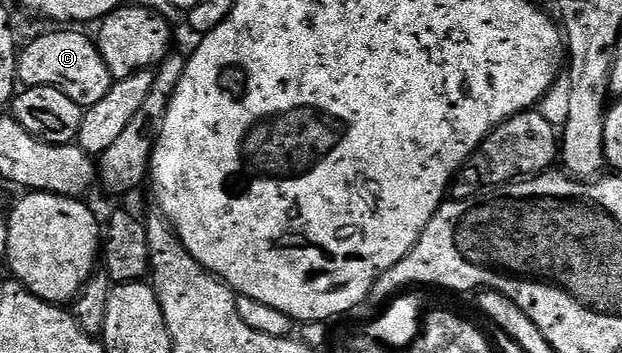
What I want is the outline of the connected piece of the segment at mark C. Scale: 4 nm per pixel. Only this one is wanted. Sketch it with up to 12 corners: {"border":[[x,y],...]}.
{"border":[[46,32],[17,53],[16,80],[83,110],[112,83],[95,41]]}

